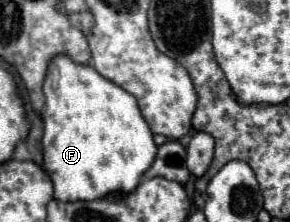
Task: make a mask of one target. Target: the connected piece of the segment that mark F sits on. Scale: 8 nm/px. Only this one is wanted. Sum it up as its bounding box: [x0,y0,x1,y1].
[43,54,157,202]

